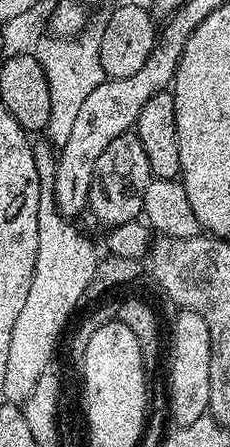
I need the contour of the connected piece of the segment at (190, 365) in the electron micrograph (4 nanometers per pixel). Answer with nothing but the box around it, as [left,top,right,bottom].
[166,309,212,427]

